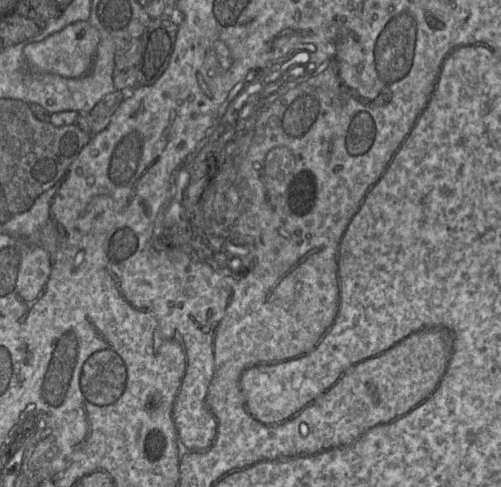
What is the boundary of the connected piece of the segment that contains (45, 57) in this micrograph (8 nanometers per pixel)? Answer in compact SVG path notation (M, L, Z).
M77 21L40 42L27 44L23 54L27 62L40 71L64 78L79 78L91 70L99 41L100 33L89 21Z

